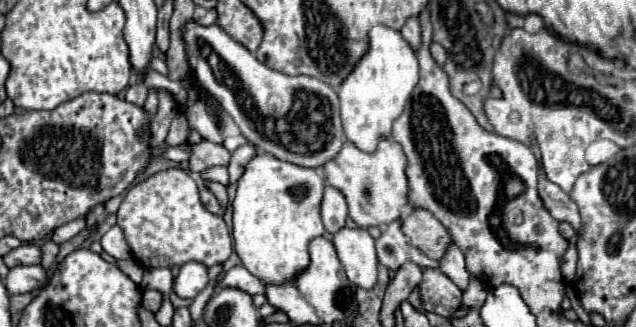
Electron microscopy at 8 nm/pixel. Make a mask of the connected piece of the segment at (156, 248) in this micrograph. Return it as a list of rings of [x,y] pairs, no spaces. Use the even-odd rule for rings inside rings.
[[[179,168],[161,170],[129,188],[117,210],[117,224],[123,228],[133,256],[143,266],[147,260],[151,268],[171,268],[191,260],[209,268],[225,262],[233,252],[231,230],[227,228],[223,216],[207,212],[199,198],[197,184],[189,172]]]

